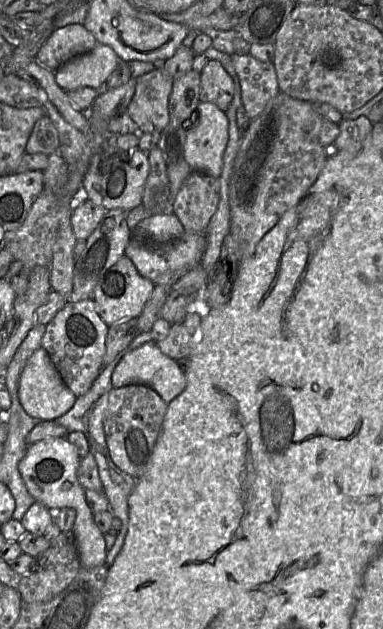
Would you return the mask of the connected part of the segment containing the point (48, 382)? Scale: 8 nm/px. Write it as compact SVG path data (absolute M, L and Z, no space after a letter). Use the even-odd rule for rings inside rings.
M40 347L28 359L20 376L18 396L26 413L37 420L55 420L66 414L77 397L66 386L47 351Z

